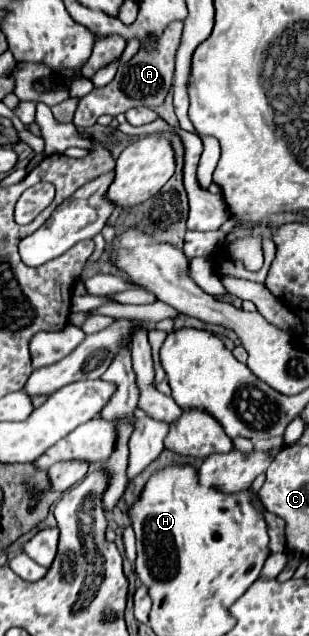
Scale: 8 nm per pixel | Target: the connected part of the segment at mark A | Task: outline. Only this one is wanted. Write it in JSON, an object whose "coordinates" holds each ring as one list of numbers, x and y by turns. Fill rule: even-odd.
{"coordinates":[[171,22,163,30,163,34,157,36,153,48,147,48,147,44,143,48,139,48,139,52,127,64,119,66,111,84,107,84,103,88,95,88,93,92,89,92,85,98,79,100,73,124,77,128,89,128,103,114,117,116,117,114,127,112,129,108,137,108,137,106,147,106,147,108,161,106,173,84,173,68,175,68,173,60,175,60,177,44,181,42,181,32,183,32,183,22]]}

